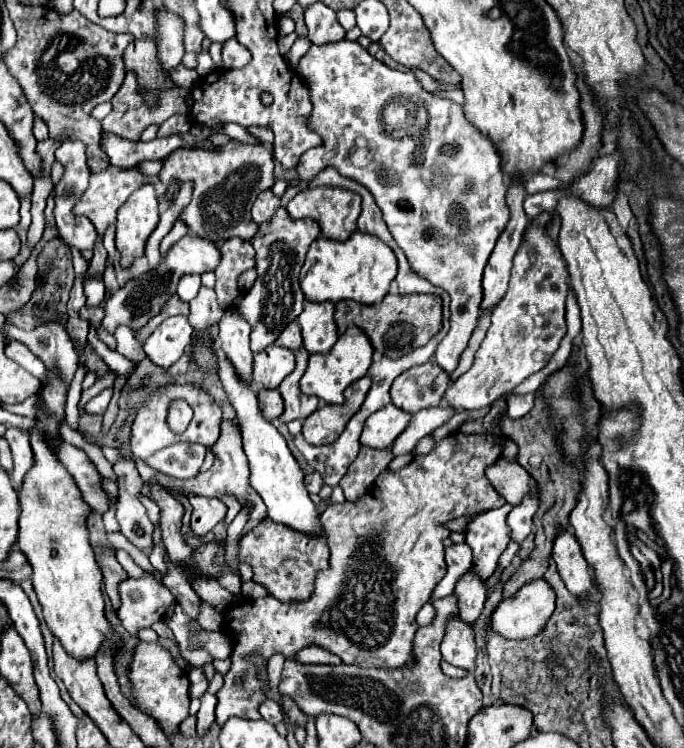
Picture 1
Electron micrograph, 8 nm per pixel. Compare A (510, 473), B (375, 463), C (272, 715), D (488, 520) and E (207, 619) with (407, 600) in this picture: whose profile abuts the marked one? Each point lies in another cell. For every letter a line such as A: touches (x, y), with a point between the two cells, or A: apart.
A: touches (491, 483)
B: touches (367, 491)
C: touches (258, 709)
D: touches (493, 509)
E: touches (223, 621)

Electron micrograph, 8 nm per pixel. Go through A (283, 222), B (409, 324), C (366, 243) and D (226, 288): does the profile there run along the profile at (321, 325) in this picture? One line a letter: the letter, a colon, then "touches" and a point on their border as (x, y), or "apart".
A: touches (302, 310)
B: touches (334, 319)
C: touches (321, 302)
D: apart

